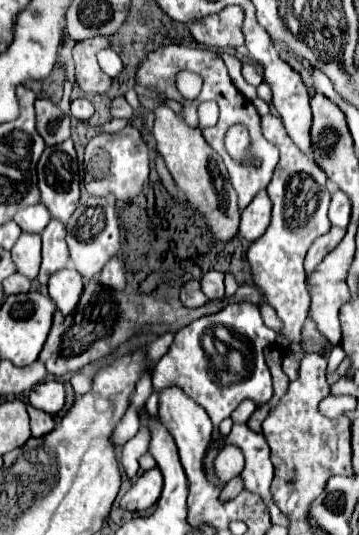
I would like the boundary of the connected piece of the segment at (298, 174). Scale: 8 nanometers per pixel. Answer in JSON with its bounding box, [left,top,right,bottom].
[247,114,331,344]

